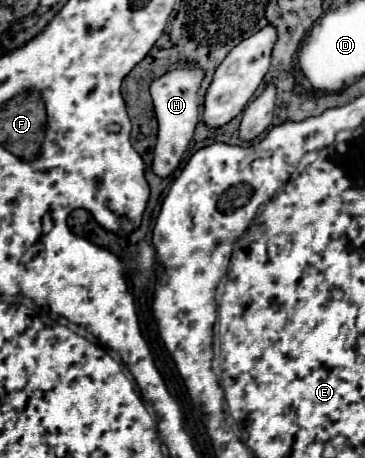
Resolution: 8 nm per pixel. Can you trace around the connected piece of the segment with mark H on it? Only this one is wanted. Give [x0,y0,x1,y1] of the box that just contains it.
[151,65,203,177]

